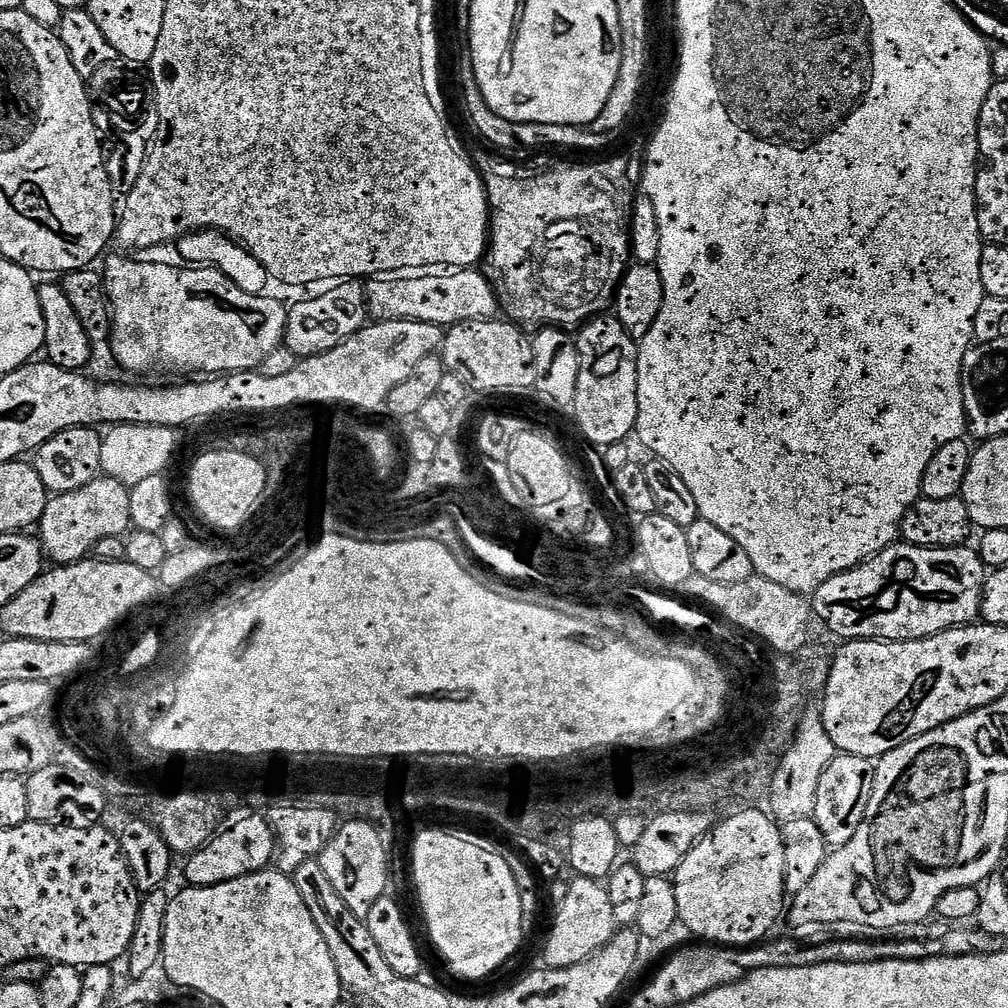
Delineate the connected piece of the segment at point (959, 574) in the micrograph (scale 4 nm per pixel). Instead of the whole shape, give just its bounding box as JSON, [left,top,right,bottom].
[811,542,986,641]

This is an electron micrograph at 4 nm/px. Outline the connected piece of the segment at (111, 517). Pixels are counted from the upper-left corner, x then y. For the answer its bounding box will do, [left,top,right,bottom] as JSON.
[38,474,131,566]

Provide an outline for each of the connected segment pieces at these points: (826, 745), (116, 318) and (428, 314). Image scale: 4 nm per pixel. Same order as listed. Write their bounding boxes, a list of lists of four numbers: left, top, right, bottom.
[[770,710,837,821],[102,254,288,374],[367,270,498,326]]

